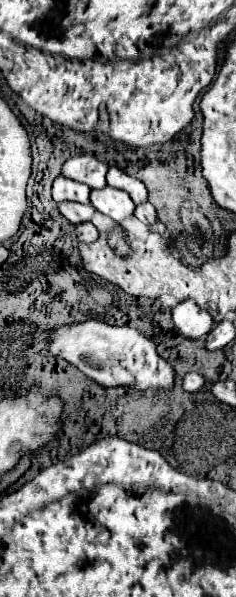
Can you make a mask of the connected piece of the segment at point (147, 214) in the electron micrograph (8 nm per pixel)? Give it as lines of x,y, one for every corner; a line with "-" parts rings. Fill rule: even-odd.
144,202
144,204
138,204
136,210
134,210
134,216
138,220
142,220
144,224
154,224
156,222
156,210
150,202

